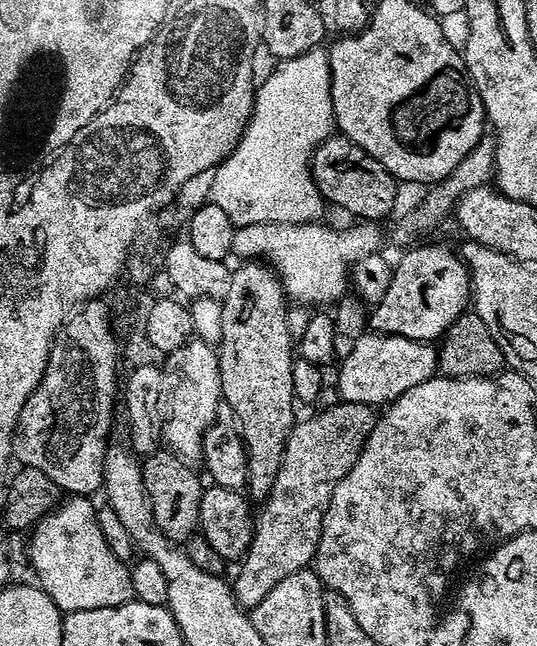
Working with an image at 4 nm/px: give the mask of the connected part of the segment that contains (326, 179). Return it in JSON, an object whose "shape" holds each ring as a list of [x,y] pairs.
{"shape":[[[333,134],[312,152],[312,177],[325,201],[337,204],[344,212],[364,222],[380,222],[396,204],[398,181],[374,157],[368,156],[350,138]]]}

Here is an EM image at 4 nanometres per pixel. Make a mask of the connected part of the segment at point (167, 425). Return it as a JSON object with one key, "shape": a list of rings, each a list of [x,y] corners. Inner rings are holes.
{"shape":[[[190,339],[178,350],[167,353],[163,357],[164,364],[160,368],[162,374],[162,390],[158,405],[159,415],[162,417],[162,440],[171,451],[183,460],[196,462],[201,459],[204,451],[204,435],[206,430],[216,420],[216,411],[220,409],[222,397],[220,395],[220,357],[217,349],[205,340]]]}

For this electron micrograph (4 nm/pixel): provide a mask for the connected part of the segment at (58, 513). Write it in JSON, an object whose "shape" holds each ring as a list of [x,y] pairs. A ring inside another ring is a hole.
{"shape":[[[76,494],[42,517],[39,524],[30,532],[30,568],[36,571],[35,579],[44,593],[67,614],[78,610],[98,610],[99,608],[117,608],[133,599],[132,573],[129,565],[123,564],[112,553],[104,532],[100,529],[100,520],[96,517],[96,508],[91,499]]]}

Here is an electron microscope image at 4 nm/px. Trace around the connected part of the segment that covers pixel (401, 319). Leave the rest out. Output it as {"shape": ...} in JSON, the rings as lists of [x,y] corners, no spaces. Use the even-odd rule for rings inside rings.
{"shape":[[[420,244],[417,248],[410,249],[400,261],[395,261],[390,286],[371,309],[370,328],[374,332],[385,332],[388,336],[436,342],[463,312],[469,311],[471,299],[472,277],[468,275],[468,265],[463,259],[440,244]]]}

